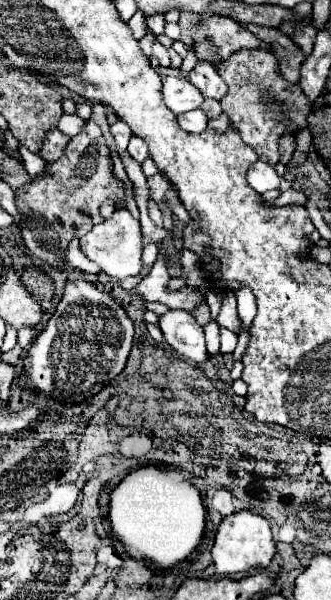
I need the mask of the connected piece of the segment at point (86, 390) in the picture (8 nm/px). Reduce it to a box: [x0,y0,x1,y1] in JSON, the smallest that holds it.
[19,280,133,404]

